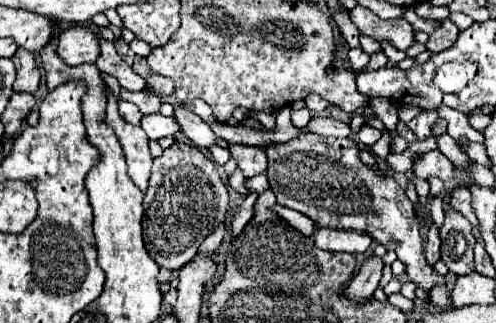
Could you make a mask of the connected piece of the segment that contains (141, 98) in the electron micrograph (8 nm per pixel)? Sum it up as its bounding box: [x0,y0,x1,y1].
[120,90,160,114]

